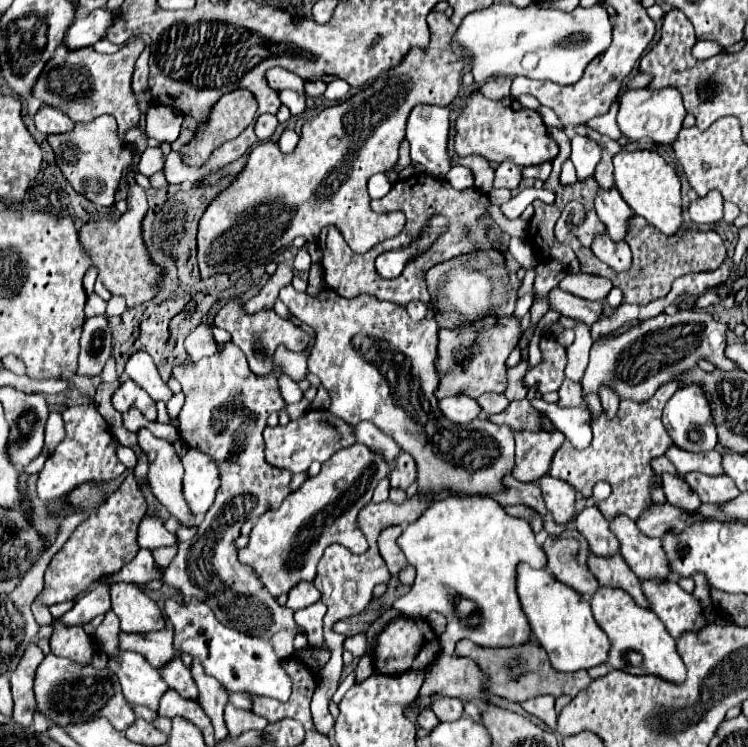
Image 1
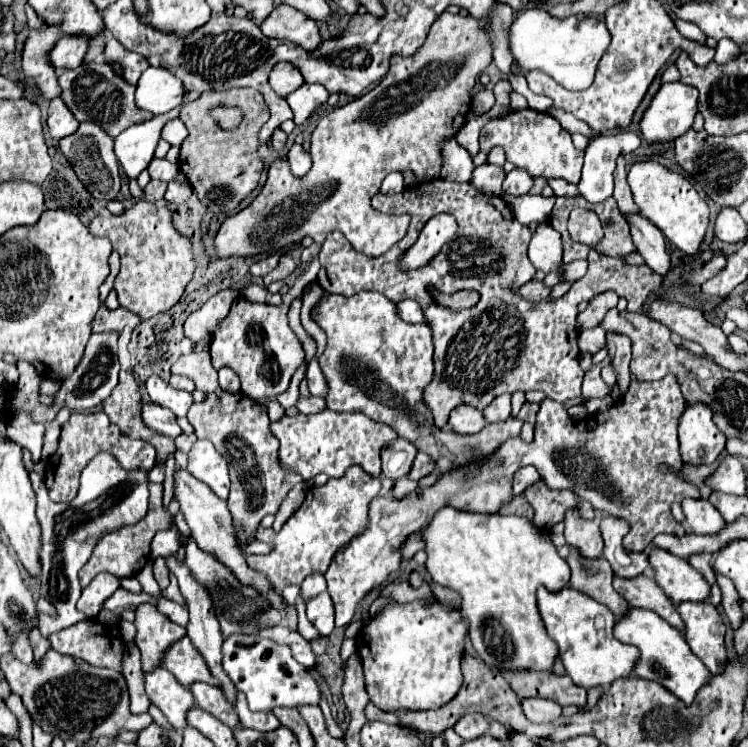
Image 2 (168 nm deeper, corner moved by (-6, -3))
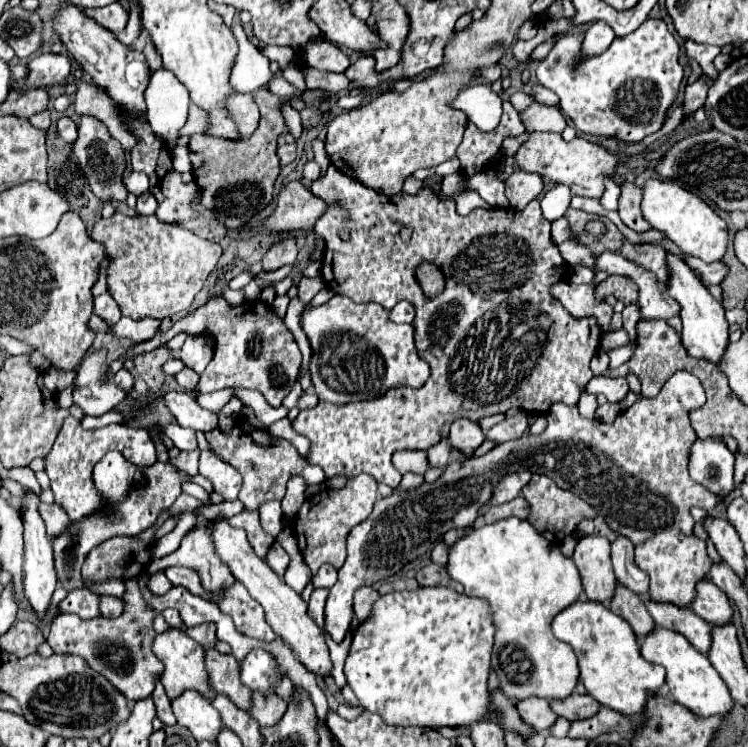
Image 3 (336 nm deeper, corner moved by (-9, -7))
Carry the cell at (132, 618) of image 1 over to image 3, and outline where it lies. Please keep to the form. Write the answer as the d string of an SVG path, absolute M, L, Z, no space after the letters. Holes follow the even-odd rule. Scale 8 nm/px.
M173 628L165 634L159 634L153 642L153 652L165 664L161 684L165 686L167 696L171 700L177 698L177 694L181 694L181 690L197 690L207 700L213 700L217 696L217 692L209 686L209 676L205 674L205 648L201 644L197 644L193 638L189 638L183 630Z

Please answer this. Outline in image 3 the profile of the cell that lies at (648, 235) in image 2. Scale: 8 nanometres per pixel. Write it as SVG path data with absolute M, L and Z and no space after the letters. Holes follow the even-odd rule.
M667 254L667 266L671 272L669 278L669 294L679 302L681 306L681 320L683 320L683 346L689 352L689 356L699 358L699 360L709 360L713 364L721 364L723 354L729 346L729 324L725 318L725 308L721 306L719 300L715 300L709 290L697 280L693 270L681 262L677 256Z

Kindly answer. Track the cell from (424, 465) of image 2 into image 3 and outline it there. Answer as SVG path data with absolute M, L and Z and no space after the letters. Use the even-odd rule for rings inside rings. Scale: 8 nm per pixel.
M441 438L427 452L429 454L429 466L445 466L447 464L447 458L449 458L449 452L451 452L451 448L449 448L447 438Z

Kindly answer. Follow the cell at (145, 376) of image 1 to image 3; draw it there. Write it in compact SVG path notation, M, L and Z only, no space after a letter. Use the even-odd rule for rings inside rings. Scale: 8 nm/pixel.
M167 392L163 400L181 426L201 432L209 432L217 428L217 414L203 410L191 396L181 392Z

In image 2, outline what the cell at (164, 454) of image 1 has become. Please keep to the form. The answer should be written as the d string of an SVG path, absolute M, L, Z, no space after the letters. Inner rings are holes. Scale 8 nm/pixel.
M176 466L174 470L174 500L178 500L180 504L180 512L186 518L186 524L190 526L192 538L196 540L198 546L202 546L202 550L214 554L220 562L224 562L242 582L256 586L256 590L264 596L268 596L272 606L282 606L282 598L270 588L270 584L266 582L266 578L254 570L248 568L244 554L238 550L238 542L234 540L234 526L232 526L232 518L228 512L228 506L224 500L220 500L218 496L214 496L214 492L202 484L200 480L196 480L188 470Z

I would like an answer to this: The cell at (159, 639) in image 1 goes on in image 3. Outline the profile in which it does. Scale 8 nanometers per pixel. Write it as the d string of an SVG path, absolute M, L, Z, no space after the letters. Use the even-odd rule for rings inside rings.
M215 648L207 650L205 666L209 672L211 686L219 692L229 696L241 710L249 710L251 690L239 680L239 662L233 654L219 654Z

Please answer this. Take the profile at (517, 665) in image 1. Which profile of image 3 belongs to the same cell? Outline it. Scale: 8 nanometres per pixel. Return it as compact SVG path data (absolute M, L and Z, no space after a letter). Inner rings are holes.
M573 694L565 700L551 700L551 710L557 714L557 716L563 716L571 722L575 720L585 720L585 718L591 718L599 712L601 704L595 702L595 698L591 696L581 696L581 694Z

